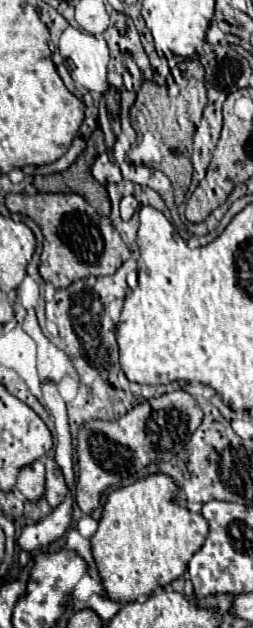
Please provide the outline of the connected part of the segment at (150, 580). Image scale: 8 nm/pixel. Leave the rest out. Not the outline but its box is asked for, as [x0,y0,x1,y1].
[92,472,208,604]

